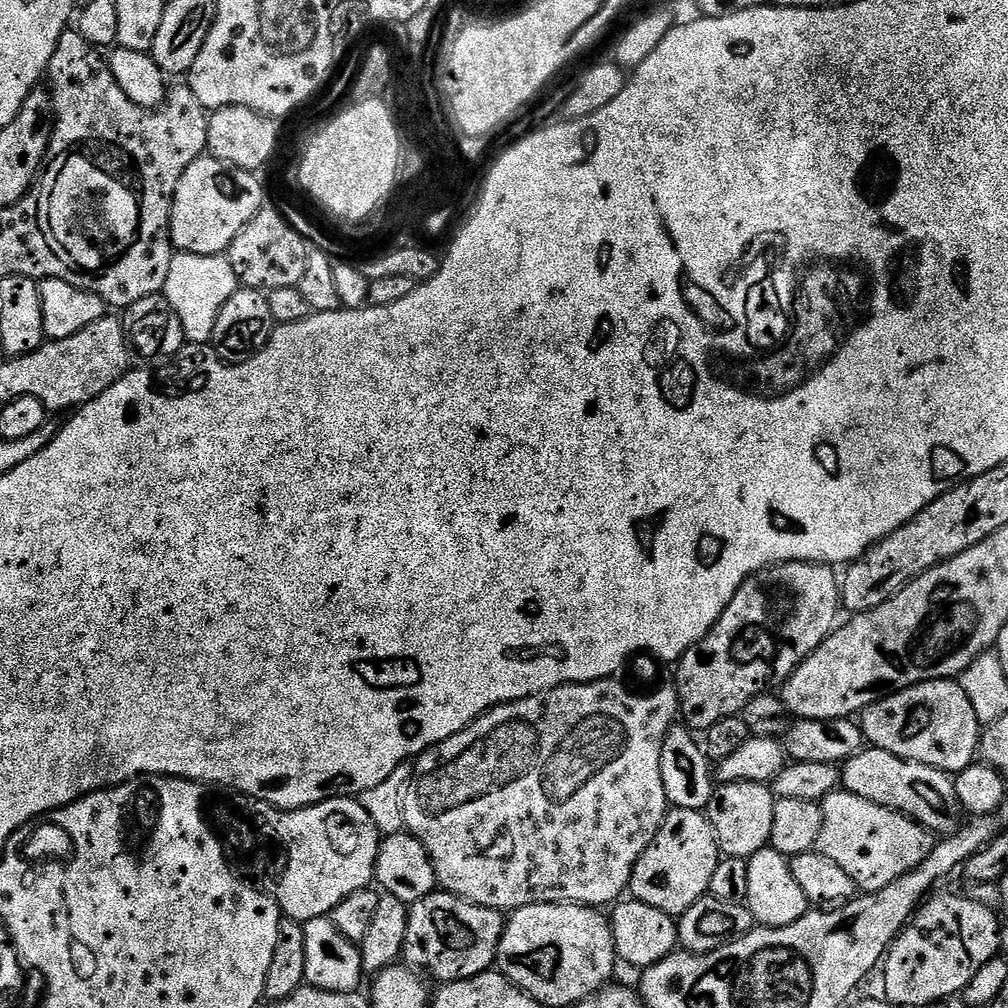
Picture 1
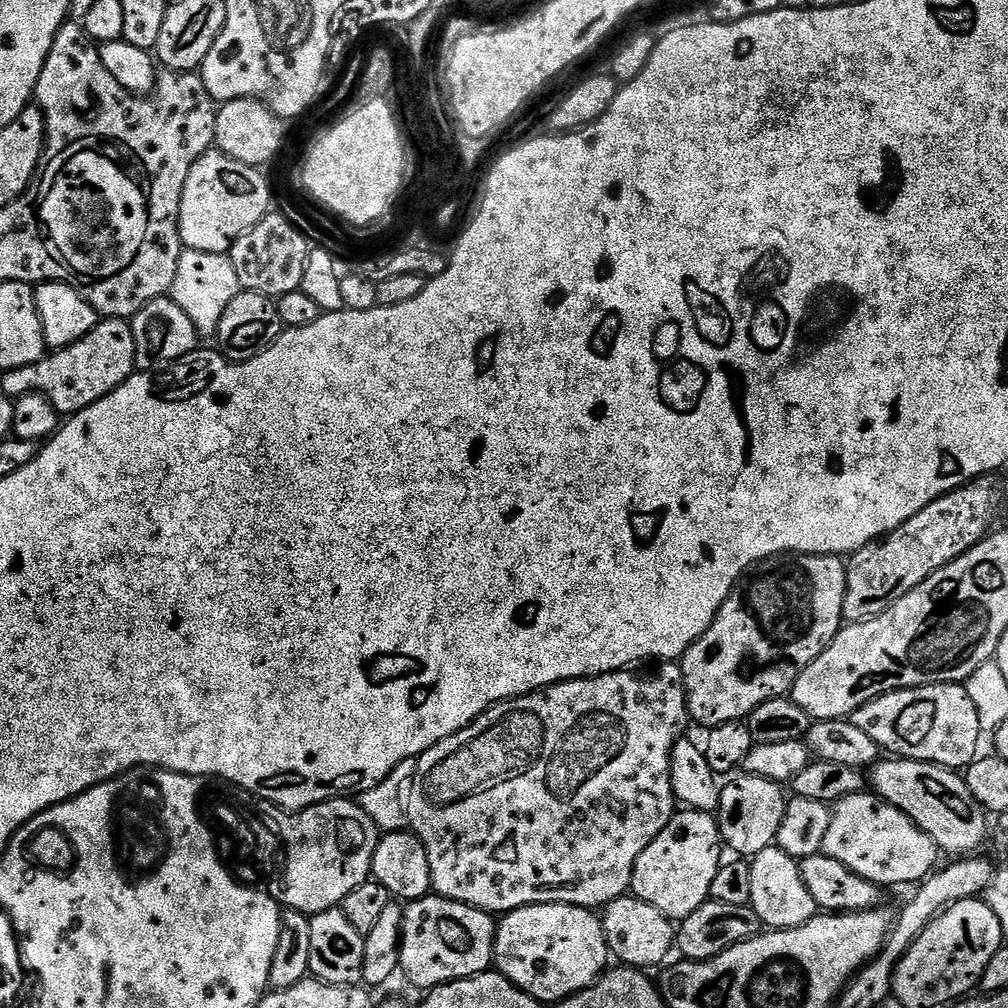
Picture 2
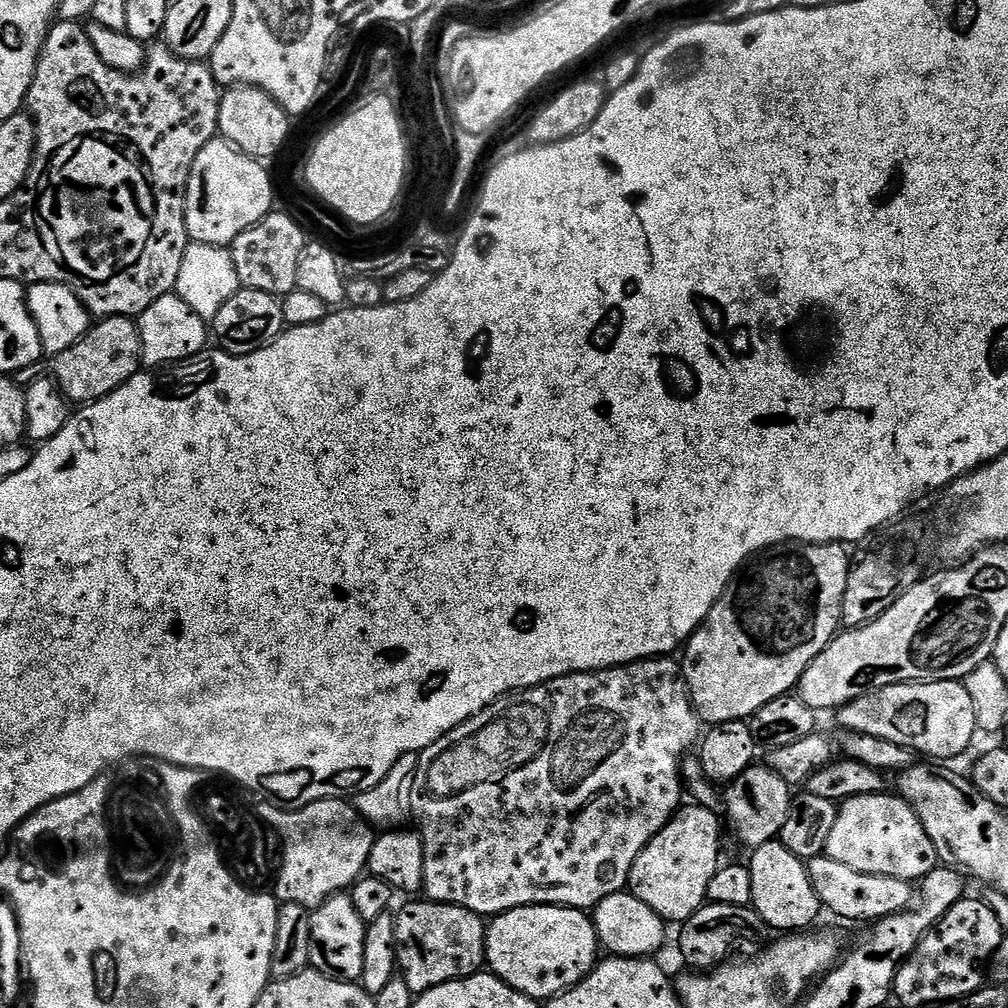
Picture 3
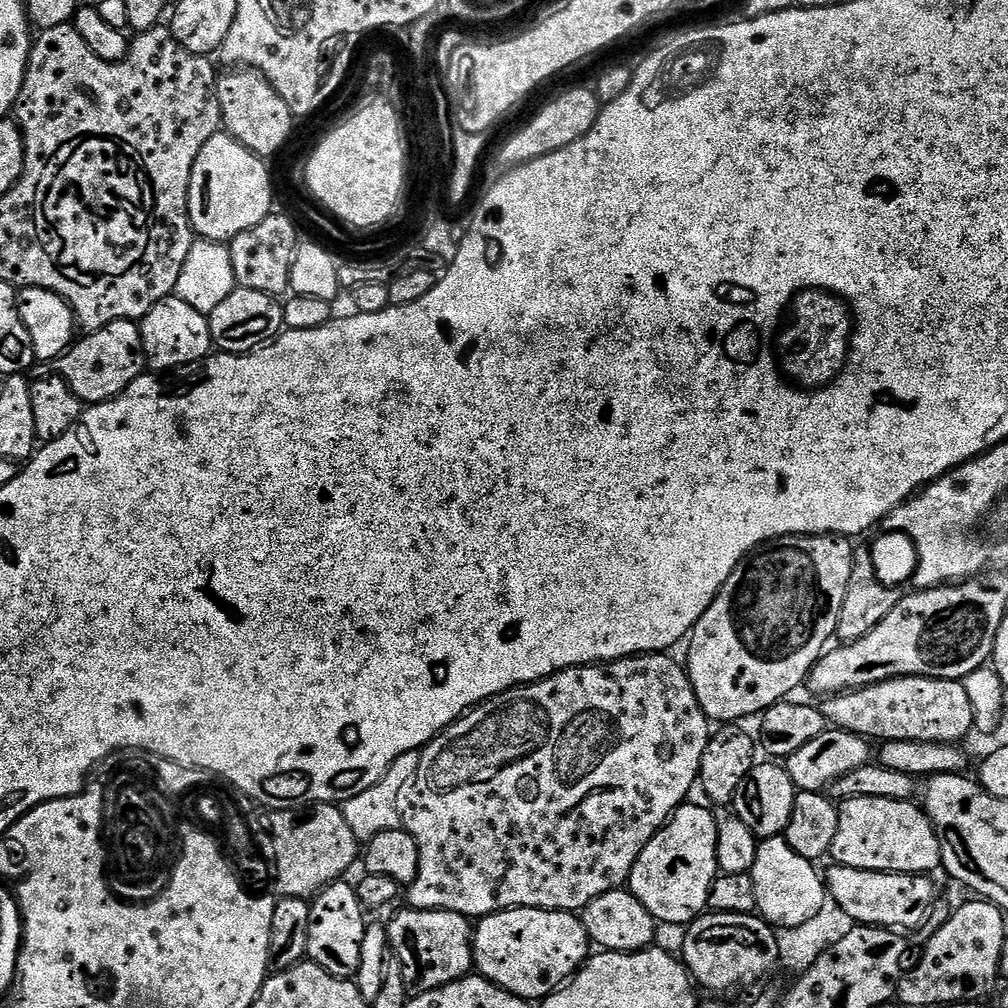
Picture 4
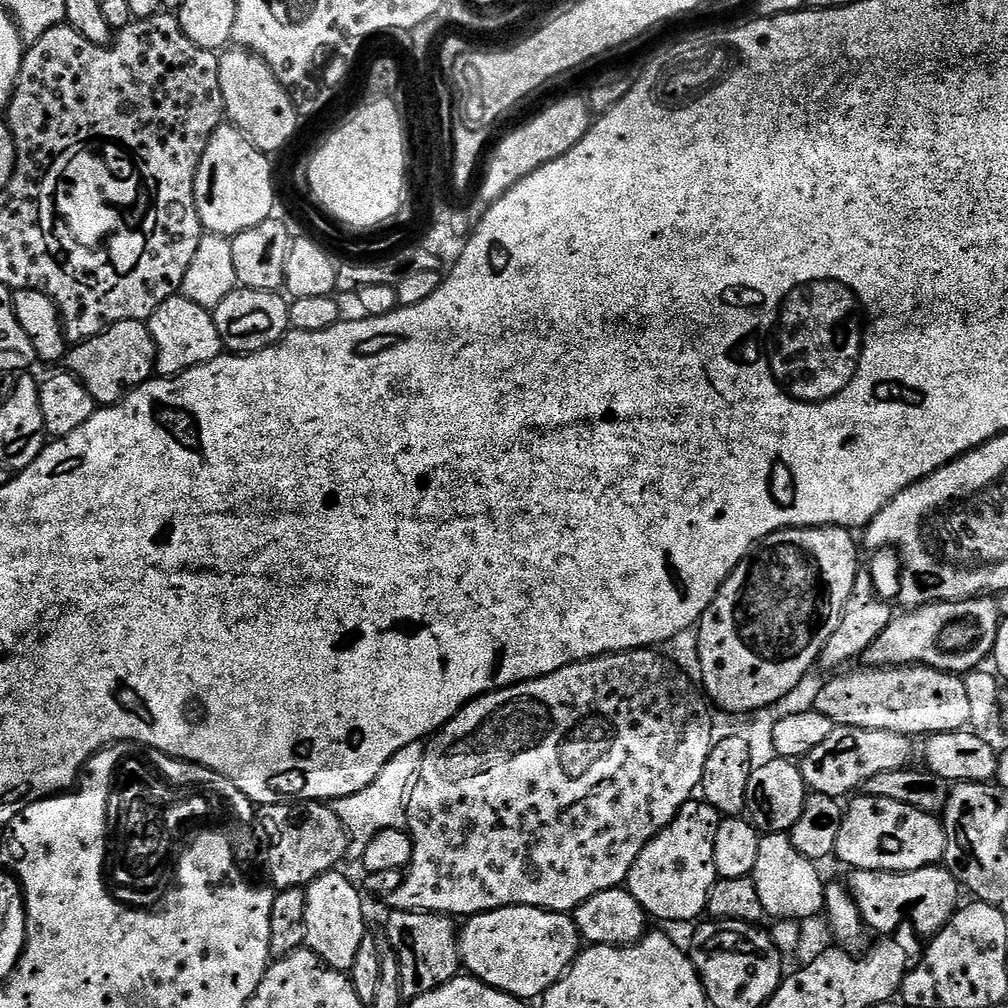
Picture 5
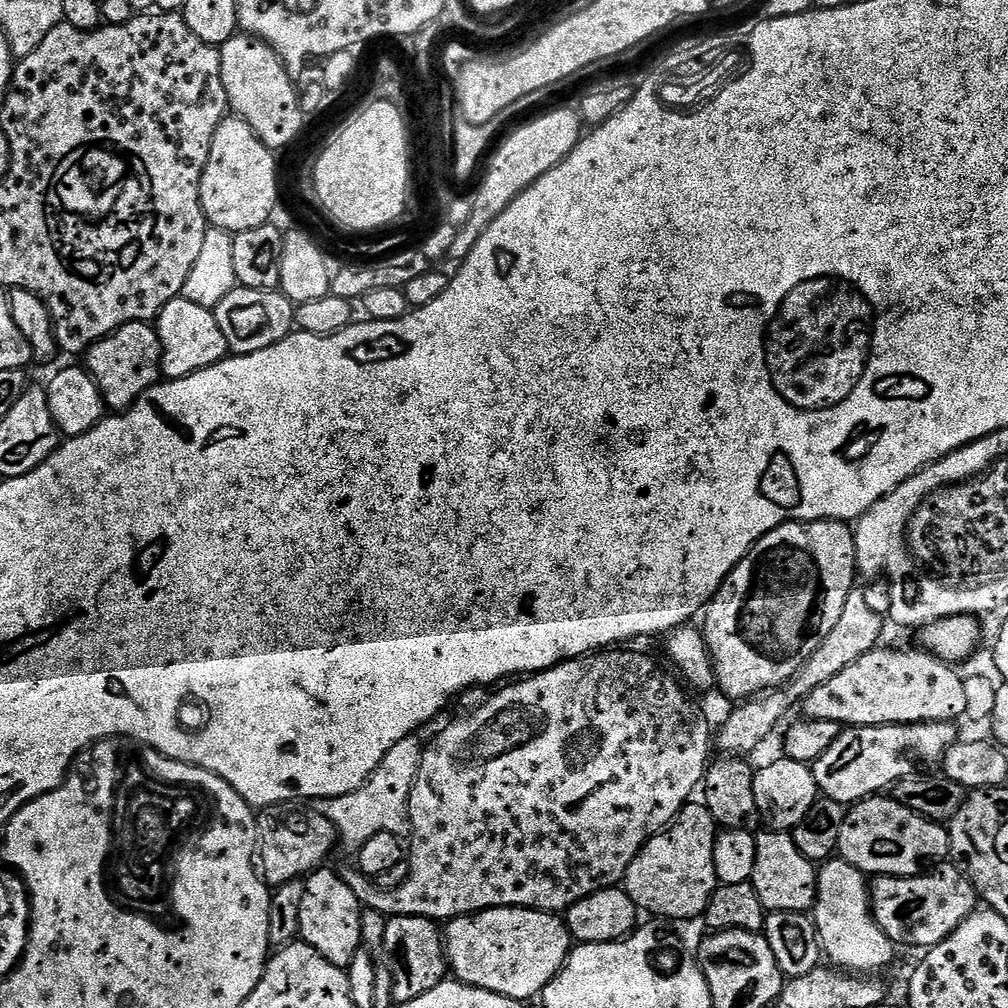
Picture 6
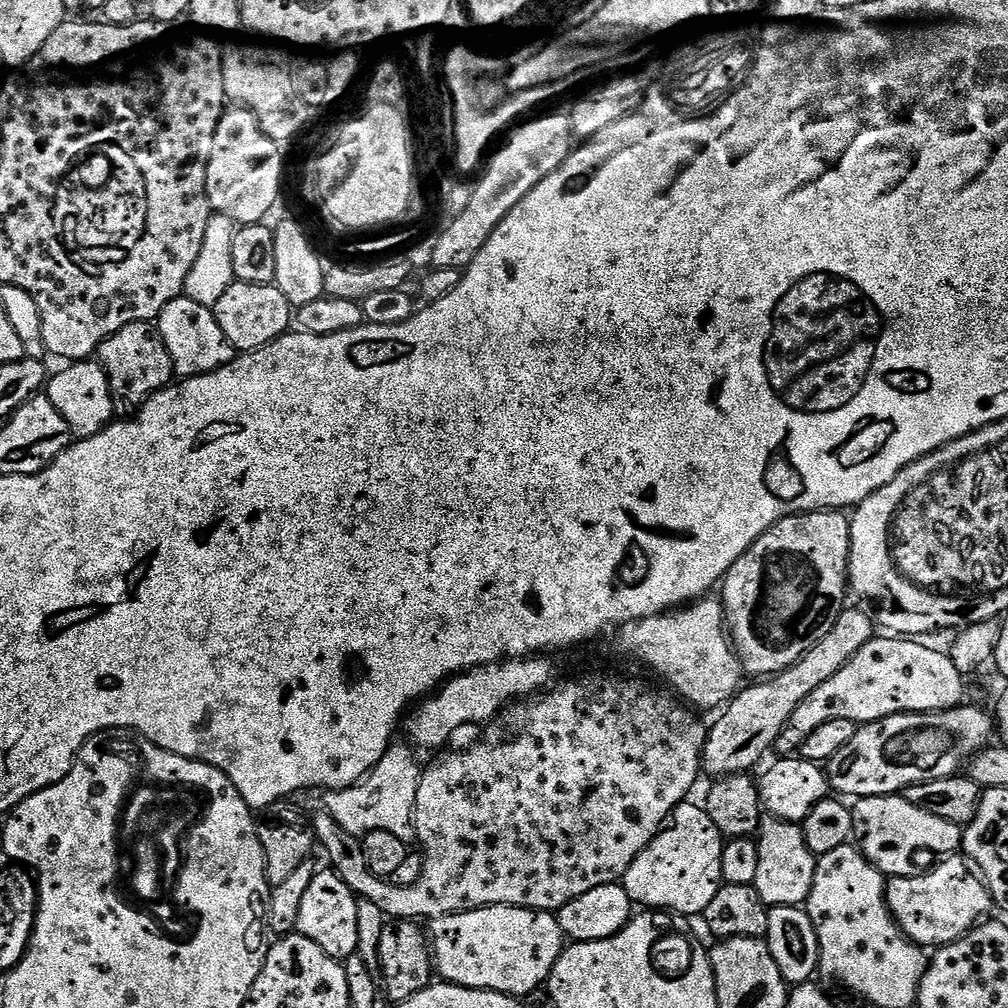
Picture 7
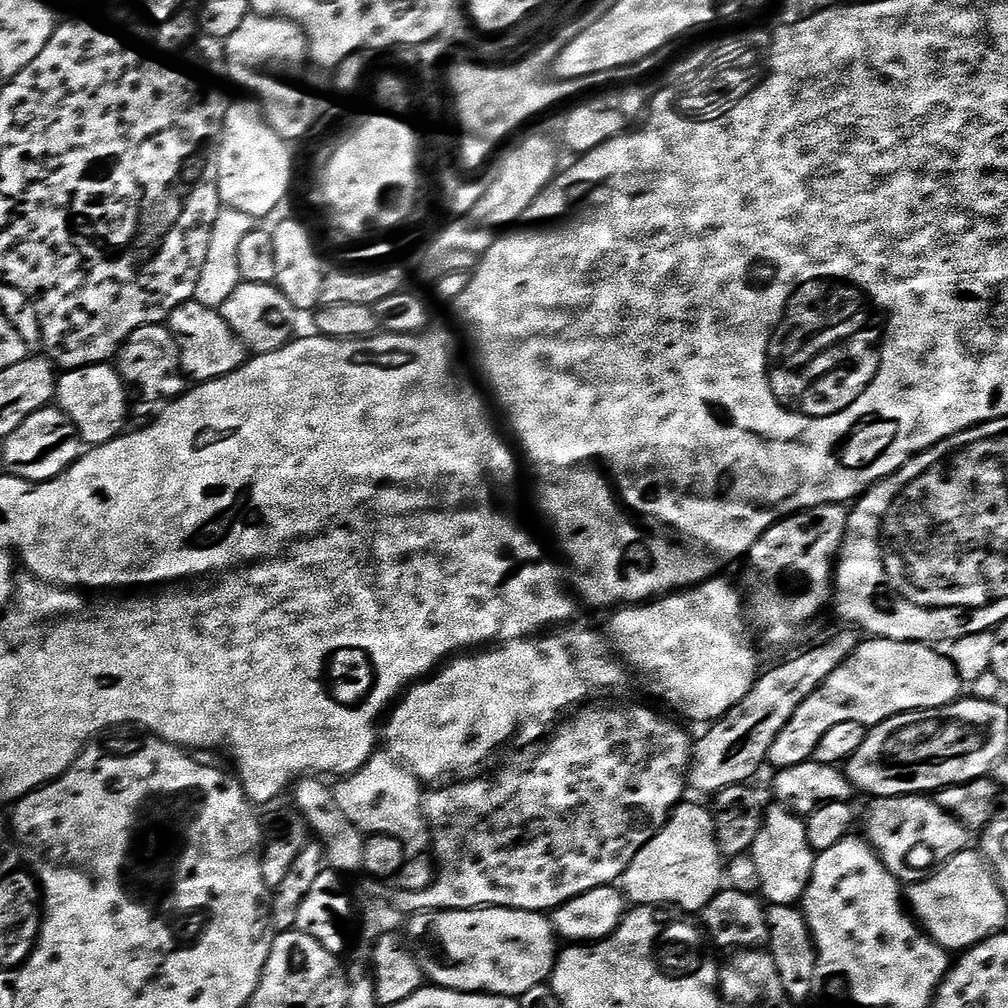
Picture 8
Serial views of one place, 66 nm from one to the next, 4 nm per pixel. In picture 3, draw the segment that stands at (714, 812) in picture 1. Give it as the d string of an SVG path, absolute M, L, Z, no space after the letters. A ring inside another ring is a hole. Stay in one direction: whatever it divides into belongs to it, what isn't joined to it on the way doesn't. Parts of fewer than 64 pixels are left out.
M767 766L747 768L737 780L727 785L725 792L722 804L725 809L728 807L728 820L748 850L755 850L779 837L782 826L786 826L786 814L790 814L794 792L778 773Z

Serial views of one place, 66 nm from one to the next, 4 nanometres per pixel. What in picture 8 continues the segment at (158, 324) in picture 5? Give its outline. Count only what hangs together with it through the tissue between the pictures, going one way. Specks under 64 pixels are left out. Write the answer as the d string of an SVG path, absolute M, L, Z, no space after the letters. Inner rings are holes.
M196 299L187 300L178 310L174 310L166 321L171 328L180 351L180 368L192 382L203 382L222 378L237 372L244 365L246 349L244 344L230 330L223 316L214 308L202 306Z

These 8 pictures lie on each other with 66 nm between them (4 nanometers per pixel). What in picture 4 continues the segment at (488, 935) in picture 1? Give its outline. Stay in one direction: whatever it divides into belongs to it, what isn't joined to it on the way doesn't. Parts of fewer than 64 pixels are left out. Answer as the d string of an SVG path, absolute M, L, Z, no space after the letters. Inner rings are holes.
M411 906L405 907L405 909L405 912L398 913L392 921L387 921L386 927L390 952L401 963L402 978L405 980L405 990L409 997L421 996L435 988L452 984L473 971L472 933L474 924L469 917L450 910L414 908Z

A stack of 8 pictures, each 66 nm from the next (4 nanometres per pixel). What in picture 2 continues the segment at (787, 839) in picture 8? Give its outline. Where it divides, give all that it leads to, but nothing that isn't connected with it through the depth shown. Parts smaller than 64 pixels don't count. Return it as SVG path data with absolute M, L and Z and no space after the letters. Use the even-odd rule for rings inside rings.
M773 846L751 857L750 863L750 907L765 929L797 928L818 915L814 897L806 890L806 882L802 882L800 865L790 854Z

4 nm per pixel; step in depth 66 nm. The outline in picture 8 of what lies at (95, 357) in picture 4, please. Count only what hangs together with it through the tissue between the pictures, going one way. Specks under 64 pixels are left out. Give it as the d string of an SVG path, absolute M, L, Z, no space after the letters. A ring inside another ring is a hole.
M147 324L130 334L114 357L114 367L124 387L133 397L148 404L175 400L186 391L186 377L180 368L180 351L171 328L164 324Z

